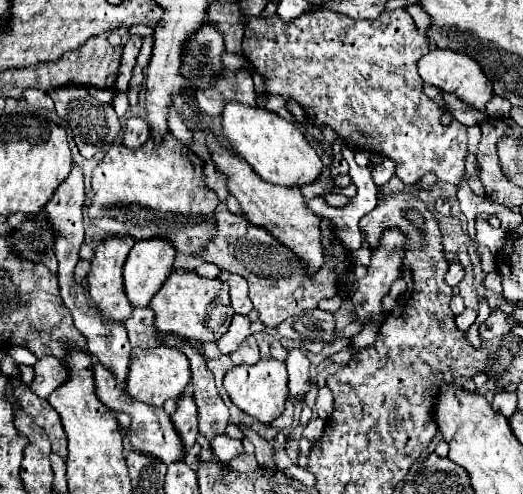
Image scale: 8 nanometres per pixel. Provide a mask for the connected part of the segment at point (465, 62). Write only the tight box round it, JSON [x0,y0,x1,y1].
[417,49,493,113]

